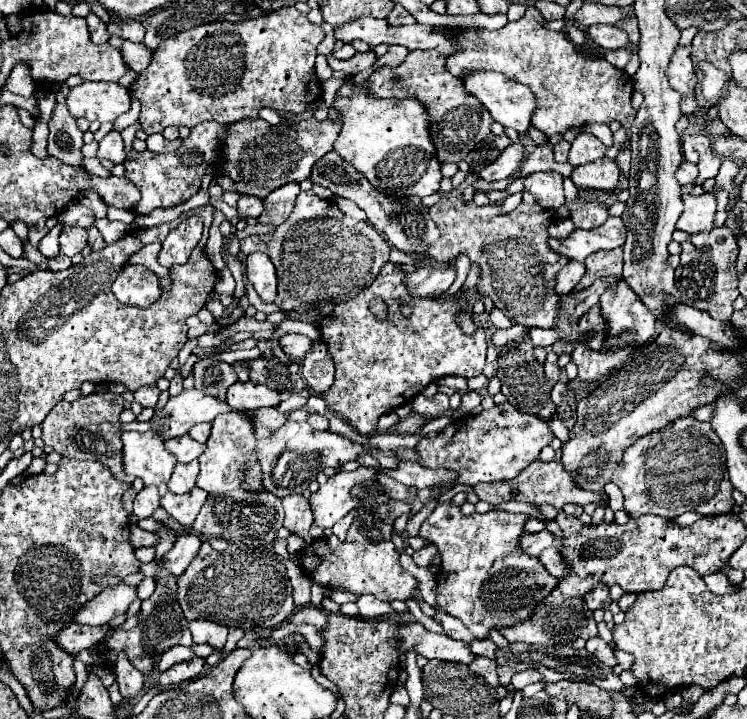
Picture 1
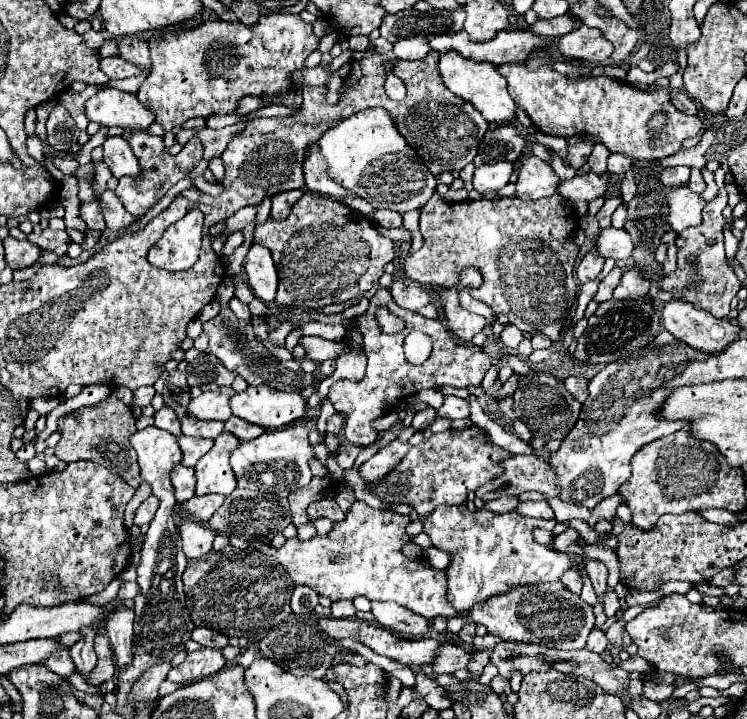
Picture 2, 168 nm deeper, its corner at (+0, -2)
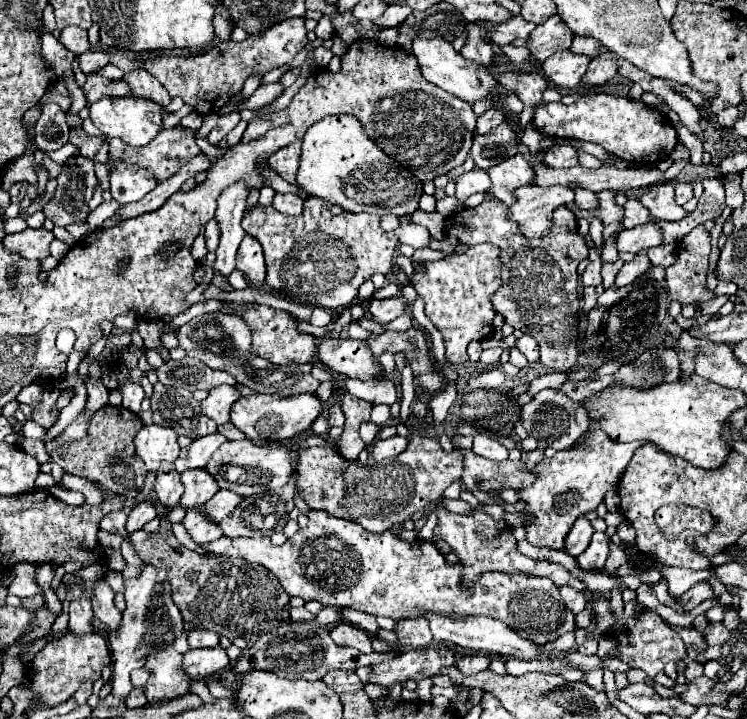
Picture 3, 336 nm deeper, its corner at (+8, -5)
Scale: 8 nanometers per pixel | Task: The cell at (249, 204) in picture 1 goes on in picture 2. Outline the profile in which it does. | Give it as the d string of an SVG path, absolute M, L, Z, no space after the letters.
M245 207L245 209L239 209L233 217L229 217L225 221L225 229L227 233L233 233L235 229L245 229L249 223L253 223L257 217L257 207Z

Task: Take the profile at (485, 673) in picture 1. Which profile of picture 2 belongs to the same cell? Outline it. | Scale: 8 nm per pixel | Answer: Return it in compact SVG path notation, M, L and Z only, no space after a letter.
M443 641L437 651L435 663L433 663L433 671L435 673L455 673L459 669L467 669L469 661L471 661L471 651L467 651L465 647L457 643Z

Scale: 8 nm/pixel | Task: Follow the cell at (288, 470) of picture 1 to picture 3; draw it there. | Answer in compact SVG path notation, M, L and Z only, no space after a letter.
M239 440L239 442L225 442L207 462L205 470L215 478L219 488L237 492L239 496L253 496L257 492L267 492L281 488L289 482L291 476L291 458L289 452L283 446L267 444L257 446L251 440Z

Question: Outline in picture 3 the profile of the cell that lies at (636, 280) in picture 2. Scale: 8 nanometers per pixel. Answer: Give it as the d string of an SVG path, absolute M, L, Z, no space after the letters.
M637 254L631 262L627 262L627 264L623 264L623 268L619 270L619 274L617 274L617 280L615 280L615 284L617 286L625 286L625 284L631 284L637 276L641 276L647 268L649 268L649 258L647 258L647 254Z

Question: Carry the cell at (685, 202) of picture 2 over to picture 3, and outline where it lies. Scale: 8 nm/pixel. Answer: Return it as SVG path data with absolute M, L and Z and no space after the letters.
M663 182L663 184L657 184L657 186L649 188L649 190L645 190L643 194L639 194L637 200L649 210L649 214L653 218L677 222L677 220L685 218L685 210L675 204L673 192L675 192L673 184Z

